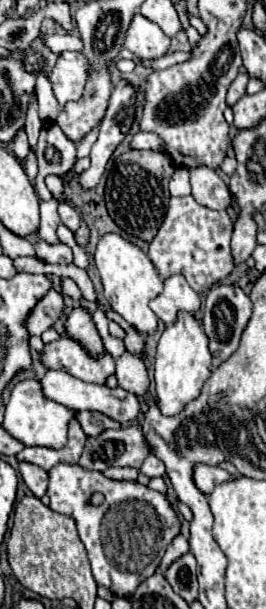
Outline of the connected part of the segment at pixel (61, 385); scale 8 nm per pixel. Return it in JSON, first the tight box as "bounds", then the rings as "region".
{"bounds":[39,370,139,424],"region":[[[47,370],[45,376],[39,380],[41,382],[41,390],[45,394],[45,398],[53,400],[53,402],[59,402],[63,406],[67,406],[69,410],[73,412],[79,412],[79,410],[97,410],[121,424],[129,424],[137,418],[139,414],[139,398],[135,394],[129,394],[127,390],[123,388],[107,388],[107,386],[101,386],[101,384],[87,384],[79,378],[73,378],[71,374],[65,374],[61,370]]]}

